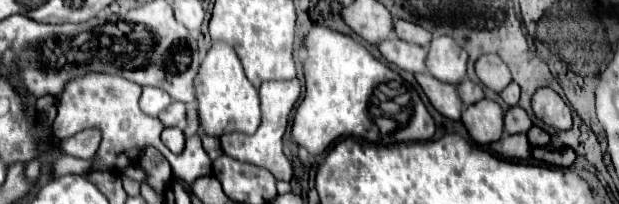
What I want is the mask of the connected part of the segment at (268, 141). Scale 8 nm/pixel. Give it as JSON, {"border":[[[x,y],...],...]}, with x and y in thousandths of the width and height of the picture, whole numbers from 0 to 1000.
{"border":[[[480,382],[473,392],[438,392],[438,402],[425,402],[418,461],[422,461],[422,529],[425,529],[425,588],[422,618],[415,627],[412,657],[393,657],[393,647],[373,647],[373,657],[360,657],[357,667],[357,716],[360,745],[380,784],[389,794],[402,794],[412,814],[422,814],[428,833],[435,833],[447,882],[470,882],[473,833],[470,833],[470,794],[464,784],[464,765],[457,755],[457,657],[467,598],[467,559],[483,480],[486,451],[486,412]]]}

